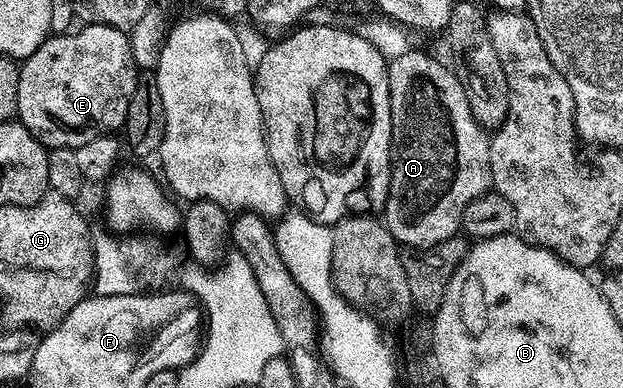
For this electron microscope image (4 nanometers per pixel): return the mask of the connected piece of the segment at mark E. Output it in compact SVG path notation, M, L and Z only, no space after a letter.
M91 25L68 35L53 35L31 57L20 64L17 119L47 149L76 148L100 135L117 133L125 126L127 105L139 82L139 70L132 59L129 36L107 25Z

